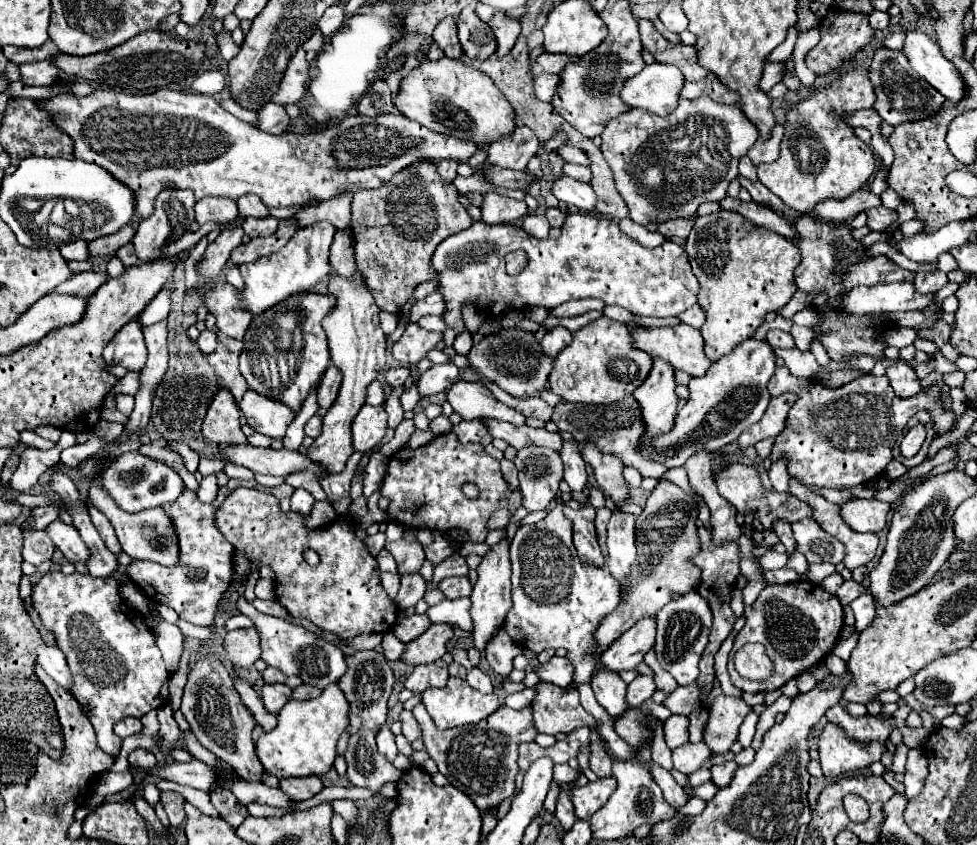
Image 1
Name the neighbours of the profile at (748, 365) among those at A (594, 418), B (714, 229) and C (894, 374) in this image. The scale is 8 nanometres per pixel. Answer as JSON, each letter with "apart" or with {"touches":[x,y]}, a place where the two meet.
{"A":{"touches":[650,460]},"B":{"touches":[732,349]},"C":"apart"}

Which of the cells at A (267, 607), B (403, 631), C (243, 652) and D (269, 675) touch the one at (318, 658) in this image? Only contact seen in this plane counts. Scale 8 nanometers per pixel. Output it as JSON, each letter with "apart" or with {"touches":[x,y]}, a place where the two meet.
{"A":{"touches":[268,614]},"B":"apart","C":{"touches":[260,640]},"D":{"touches":[279,669]}}

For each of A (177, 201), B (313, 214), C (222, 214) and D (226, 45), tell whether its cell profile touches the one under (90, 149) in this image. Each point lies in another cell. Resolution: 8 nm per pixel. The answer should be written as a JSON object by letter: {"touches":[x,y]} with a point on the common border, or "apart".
{"A":{"touches":[166,189]},"B":{"touches":[336,195]},"C":{"touches":[216,196]},"D":"apart"}

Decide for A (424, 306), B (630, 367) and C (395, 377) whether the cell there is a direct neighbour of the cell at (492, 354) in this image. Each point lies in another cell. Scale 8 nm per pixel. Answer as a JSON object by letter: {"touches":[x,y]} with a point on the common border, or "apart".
{"A":"apart","B":{"touches":[550,372]},"C":"apart"}

